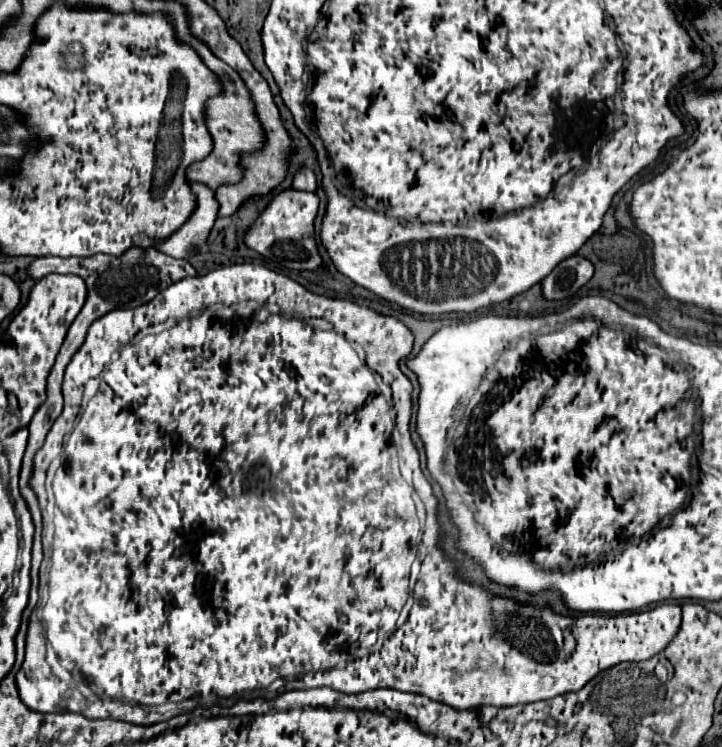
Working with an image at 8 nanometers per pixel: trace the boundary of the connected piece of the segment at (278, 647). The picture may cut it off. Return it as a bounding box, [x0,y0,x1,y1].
[16,263,682,726]

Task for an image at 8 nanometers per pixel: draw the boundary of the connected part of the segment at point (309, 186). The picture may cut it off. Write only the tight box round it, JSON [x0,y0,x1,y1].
[292,168,316,192]

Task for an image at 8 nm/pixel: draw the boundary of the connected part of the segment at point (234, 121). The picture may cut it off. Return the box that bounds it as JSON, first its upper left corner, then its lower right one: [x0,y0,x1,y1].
[184,36,262,190]

